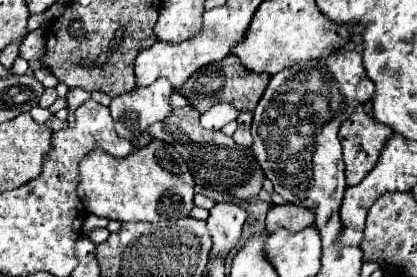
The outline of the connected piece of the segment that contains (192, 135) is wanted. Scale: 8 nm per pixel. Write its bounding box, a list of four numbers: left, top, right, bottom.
[148,107,262,199]

